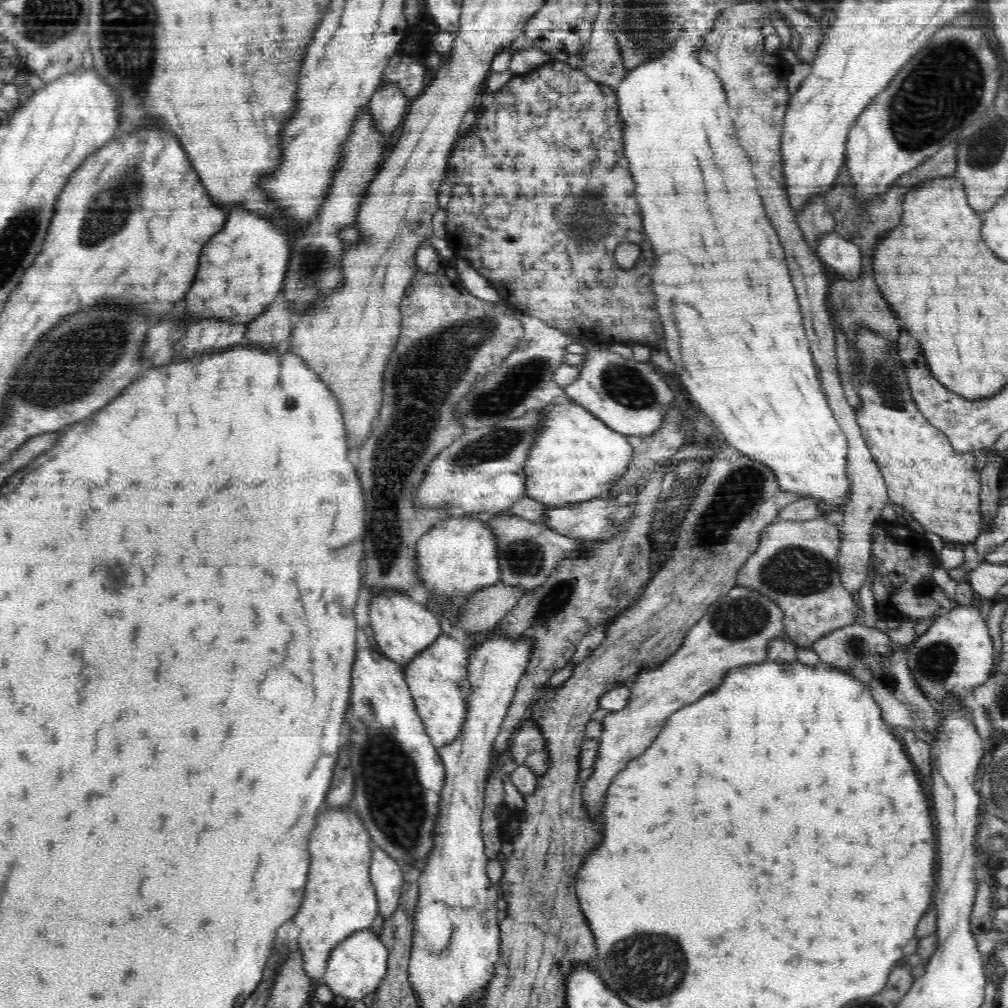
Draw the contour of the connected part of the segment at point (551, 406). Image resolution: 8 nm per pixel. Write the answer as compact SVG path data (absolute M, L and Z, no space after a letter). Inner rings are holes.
M566 395L555 397L540 413L544 415L542 428L525 465L528 497L547 508L570 505L608 493L623 478L634 455L627 436L608 428Z

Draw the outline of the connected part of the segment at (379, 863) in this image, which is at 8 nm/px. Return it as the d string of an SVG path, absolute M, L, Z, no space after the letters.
M375 846L371 855L370 880L375 888L378 912L385 921L396 912L404 892L403 870L391 856Z

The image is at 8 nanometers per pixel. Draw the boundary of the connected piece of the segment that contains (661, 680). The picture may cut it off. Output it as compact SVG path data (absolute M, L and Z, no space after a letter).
M734 586L728 594L713 602L708 612L690 629L684 642L678 650L667 658L661 665L653 669L642 669L636 676L631 688L629 703L619 711L612 711L602 720L602 734L599 737L594 771L583 781L581 790L582 802L589 818L596 818L603 808L608 786L614 780L614 776L626 768L626 764L634 758L638 758L658 736L658 732L666 726L666 719L674 712L694 704L701 696L713 691L724 678L724 675L733 668L743 667L748 664L758 664L767 660L768 643L776 637L783 637L783 612L782 609L771 600L760 598L760 594Z

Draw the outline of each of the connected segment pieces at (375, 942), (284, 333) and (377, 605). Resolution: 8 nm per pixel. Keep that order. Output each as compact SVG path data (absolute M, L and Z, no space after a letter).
M362 928L353 936L334 948L330 954L327 968L322 978L322 983L332 989L334 995L340 995L345 999L362 1001L369 994L375 993L382 979L387 974L388 950L380 941L380 936L372 929Z
M278 297L266 310L247 325L245 343L260 345L262 349L287 345L293 331L292 316L295 312L288 301Z
M386 589L386 593L372 595L369 603L369 619L373 630L374 638L380 647L380 651L390 660L397 662L403 669L428 646L436 642L436 638L442 634L439 620L433 612L430 612L424 605L420 596L402 593L390 593L392 589Z

